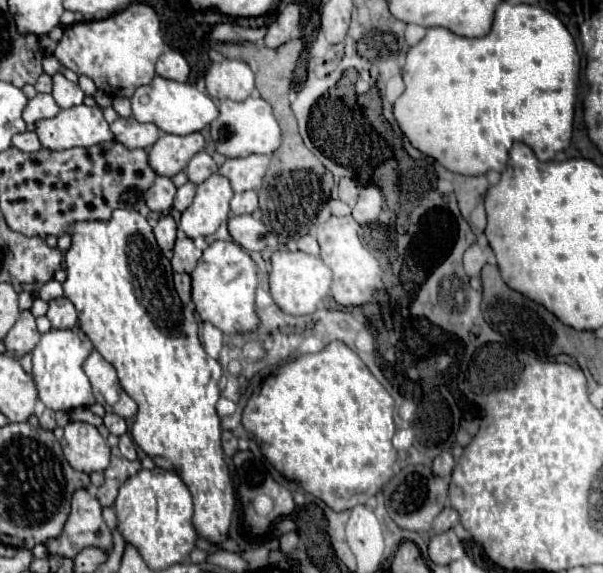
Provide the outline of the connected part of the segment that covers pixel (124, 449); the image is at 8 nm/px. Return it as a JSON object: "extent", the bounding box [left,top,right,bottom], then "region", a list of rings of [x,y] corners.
{"extent":[119,433,137,461],"region":[[[127,433],[119,437],[119,451],[121,451],[121,455],[123,455],[125,459],[129,459],[129,461],[137,459],[137,451],[135,451],[135,443],[133,443],[133,439],[131,439],[131,437],[127,435]]]}

